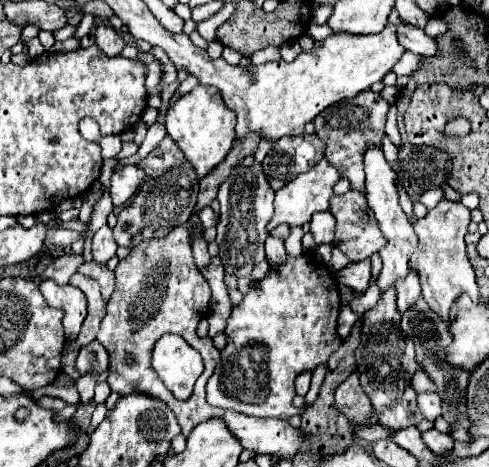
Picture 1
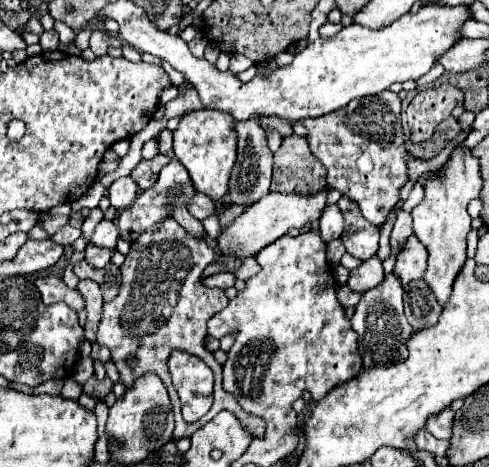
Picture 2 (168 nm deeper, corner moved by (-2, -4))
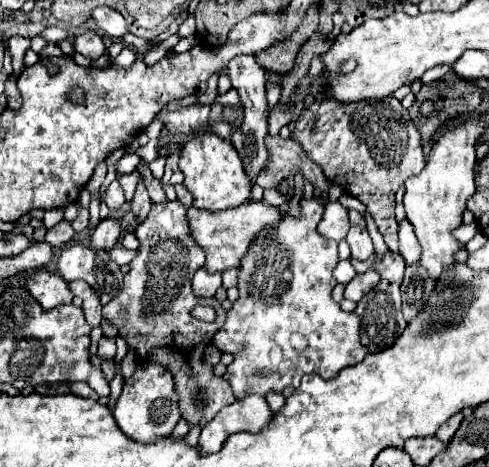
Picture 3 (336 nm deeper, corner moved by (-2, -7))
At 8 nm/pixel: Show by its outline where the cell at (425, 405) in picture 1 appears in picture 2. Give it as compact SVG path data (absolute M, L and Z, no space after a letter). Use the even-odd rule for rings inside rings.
M444 408L444 412L440 412L440 416L430 416L426 430L436 436L436 438L450 438L452 436L452 418L454 412L450 408Z

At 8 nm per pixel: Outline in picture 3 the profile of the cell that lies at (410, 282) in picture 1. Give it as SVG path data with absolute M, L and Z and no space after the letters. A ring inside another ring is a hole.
M408 219L398 223L398 239L400 239L400 253L406 259L406 263L408 265L418 263L418 259L420 259L420 245L418 245L418 239L416 239Z

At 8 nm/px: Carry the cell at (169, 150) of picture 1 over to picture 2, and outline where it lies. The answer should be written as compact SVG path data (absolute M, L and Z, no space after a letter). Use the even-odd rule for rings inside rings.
M156 154L156 156L150 158L150 160L140 160L138 166L132 170L130 176L132 176L134 182L140 186L140 190L146 190L146 188L150 188L150 186L156 184L160 170L162 170L168 162L170 162L170 156L166 156L166 154Z

